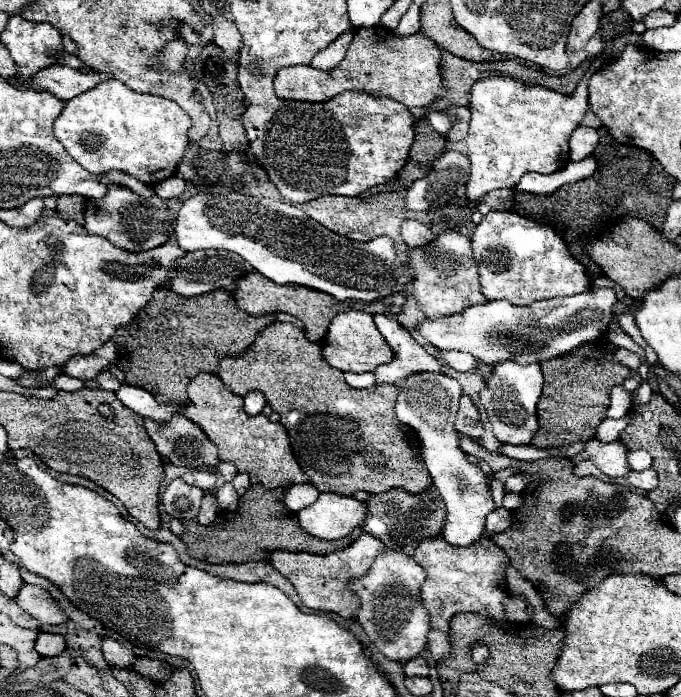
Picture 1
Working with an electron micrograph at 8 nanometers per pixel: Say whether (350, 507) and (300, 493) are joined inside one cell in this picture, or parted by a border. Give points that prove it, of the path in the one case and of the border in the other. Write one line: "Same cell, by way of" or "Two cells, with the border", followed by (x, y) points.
Two cells, with the border (296, 513), (298, 513), (300, 510), (303, 510), (304, 508), (307, 508), (310, 504), (316, 502), (318, 496), (320, 496), (321, 493)

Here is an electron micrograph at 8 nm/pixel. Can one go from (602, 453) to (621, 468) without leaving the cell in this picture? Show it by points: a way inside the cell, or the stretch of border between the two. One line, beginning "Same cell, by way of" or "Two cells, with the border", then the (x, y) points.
Same cell, by way of (613, 458)

